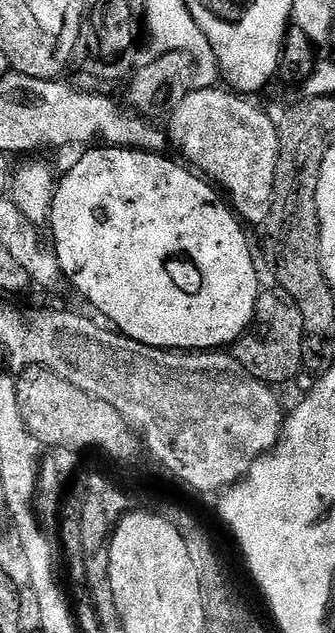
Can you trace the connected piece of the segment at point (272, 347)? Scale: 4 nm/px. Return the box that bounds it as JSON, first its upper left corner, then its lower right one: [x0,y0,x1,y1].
[231,288,305,387]

